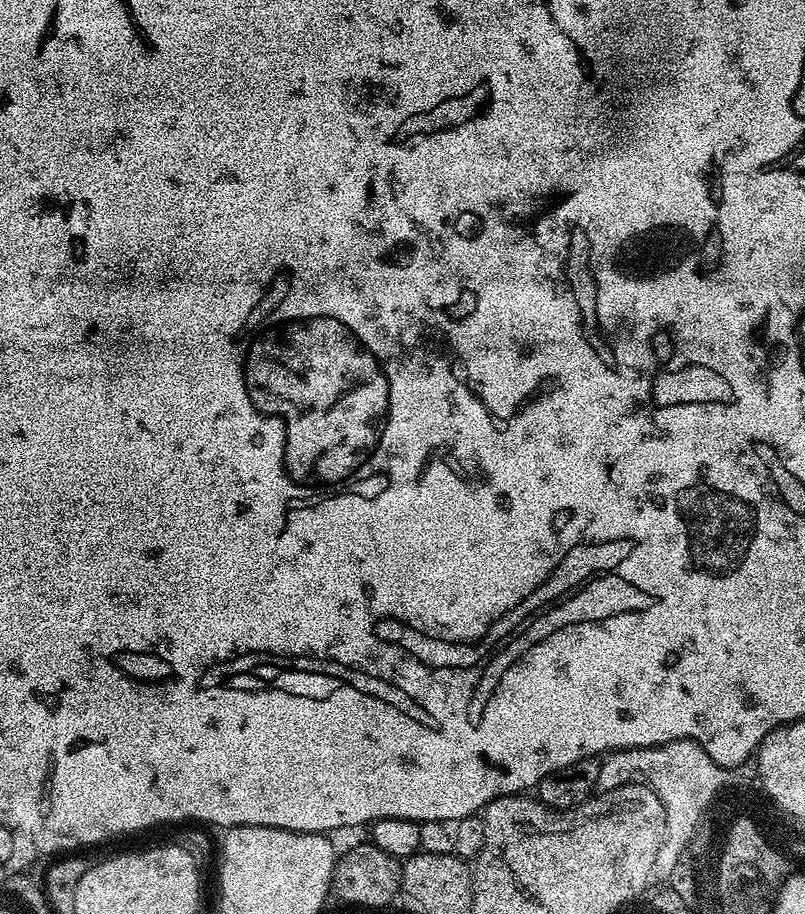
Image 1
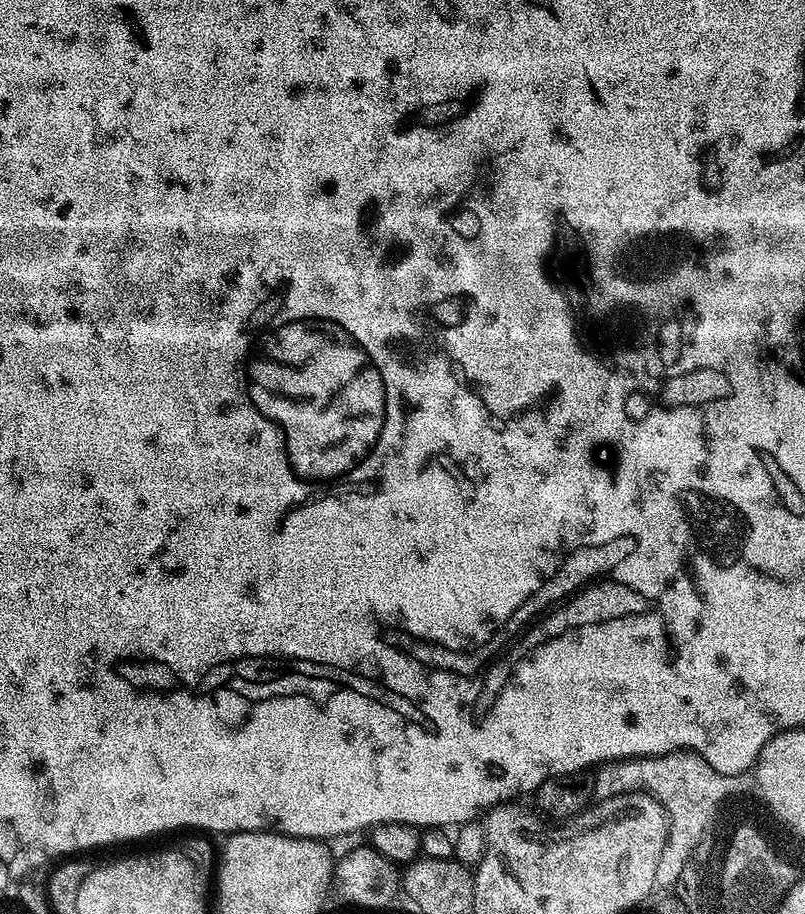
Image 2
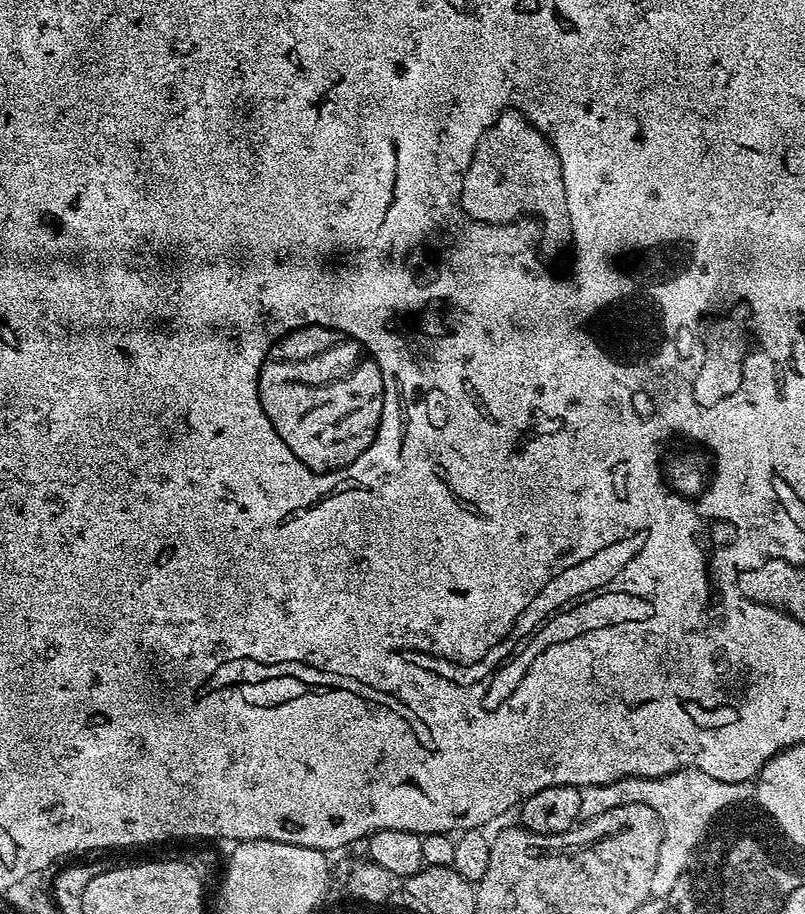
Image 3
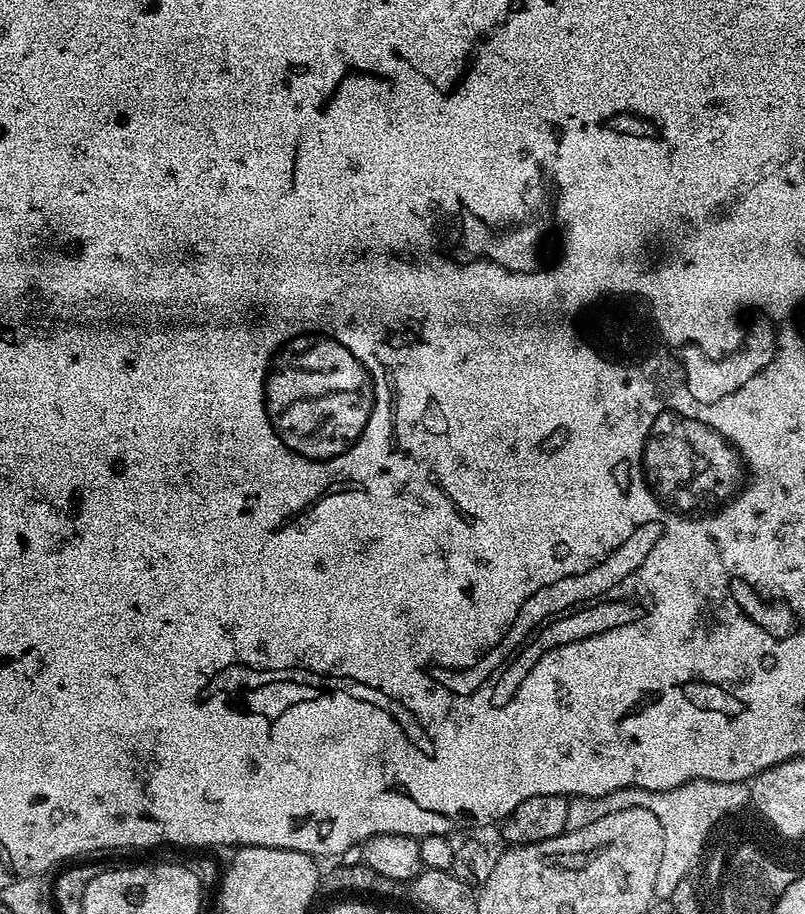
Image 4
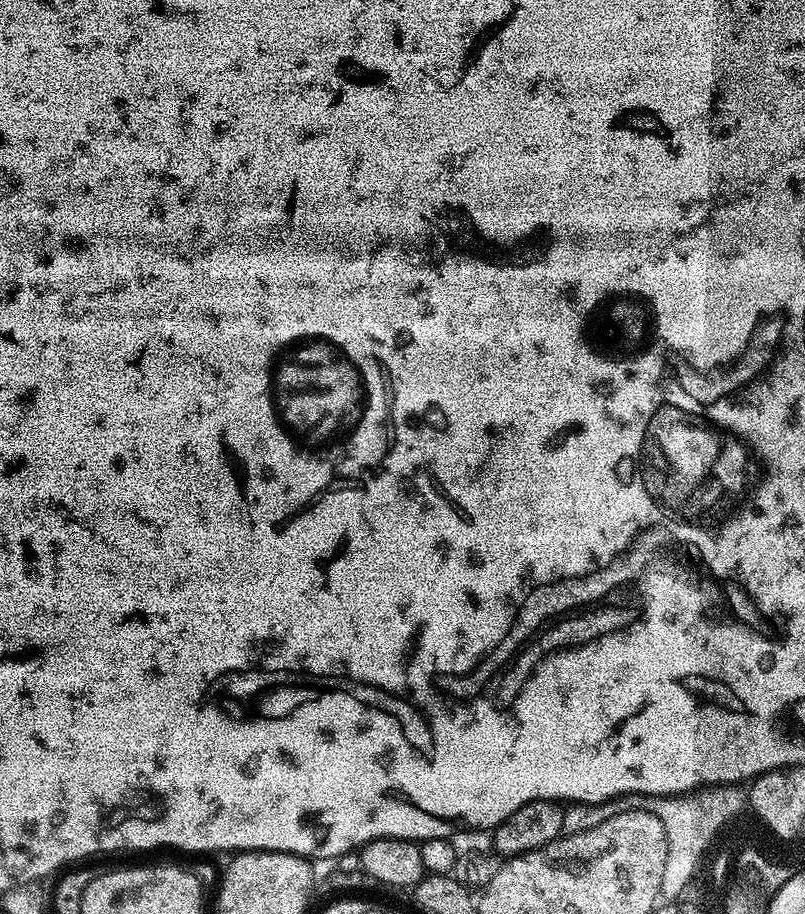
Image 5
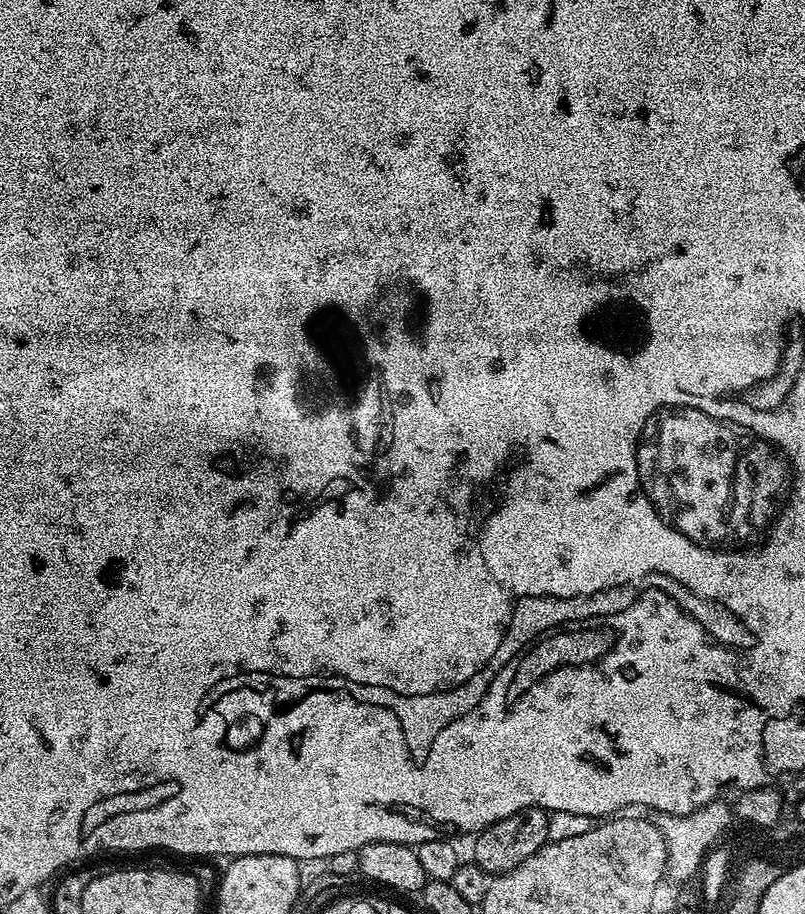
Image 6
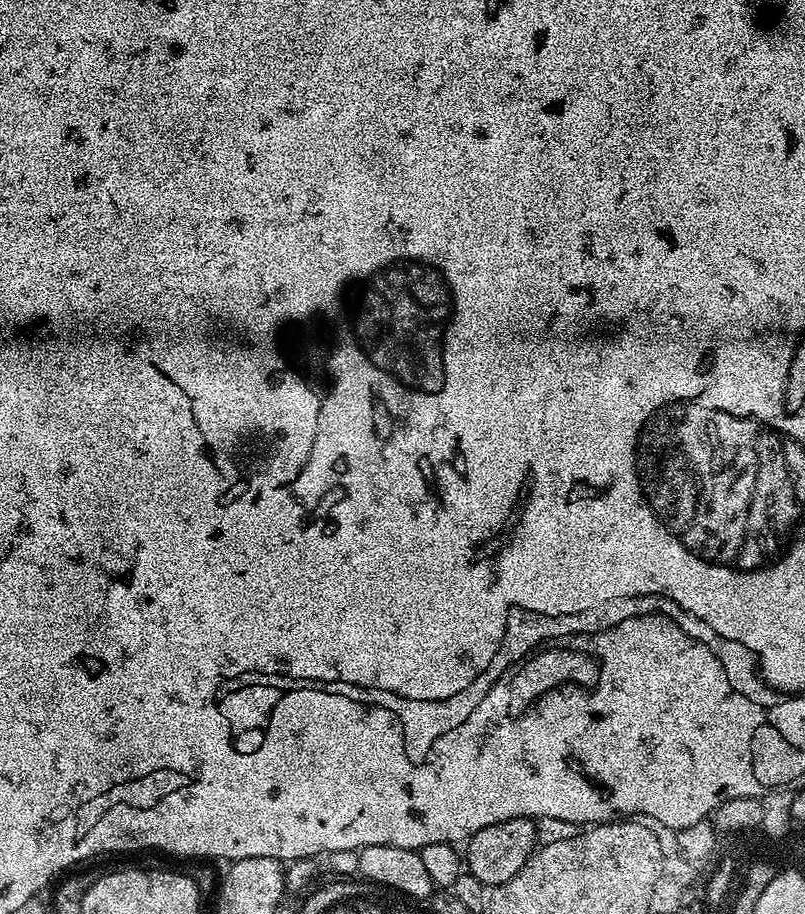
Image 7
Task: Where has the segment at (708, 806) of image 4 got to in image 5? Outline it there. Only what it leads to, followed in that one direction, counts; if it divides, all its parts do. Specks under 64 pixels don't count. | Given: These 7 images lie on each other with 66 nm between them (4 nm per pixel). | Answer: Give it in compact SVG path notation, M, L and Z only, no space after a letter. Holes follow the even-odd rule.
M709 786L679 796L617 796L604 804L568 804L562 814L561 833L573 836L582 834L582 830L594 830L598 822L606 822L606 818L610 818L615 812L630 812L633 809L649 812L654 818L658 818L658 822L662 822L662 826L667 827L671 839L671 856L666 857L666 870L662 870L662 878L664 891L676 896L676 892L685 887L684 880L691 880L695 867L698 866L700 850L704 848L712 832L739 808L739 790L736 786Z

